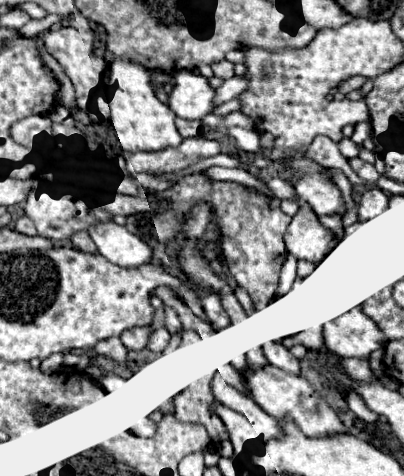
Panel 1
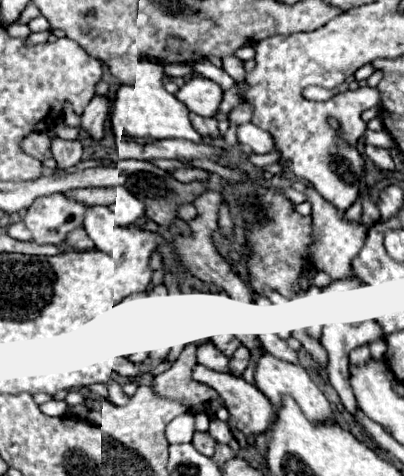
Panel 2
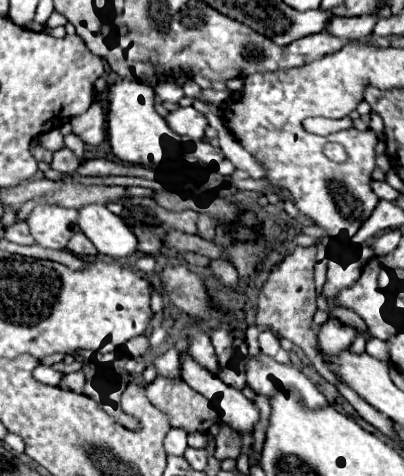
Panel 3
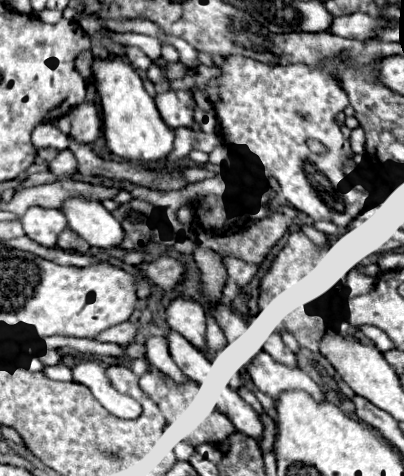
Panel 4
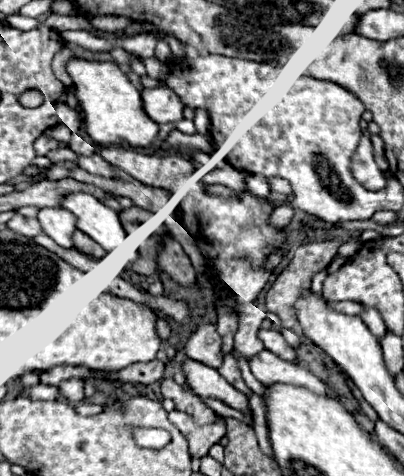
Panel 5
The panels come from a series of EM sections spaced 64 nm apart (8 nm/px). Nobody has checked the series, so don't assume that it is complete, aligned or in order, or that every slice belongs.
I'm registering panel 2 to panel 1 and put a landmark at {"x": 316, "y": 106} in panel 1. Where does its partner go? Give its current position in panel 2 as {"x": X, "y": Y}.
{"x": 332, "y": 95}

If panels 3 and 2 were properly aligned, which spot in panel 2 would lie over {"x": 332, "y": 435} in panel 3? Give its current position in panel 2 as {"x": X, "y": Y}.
{"x": 328, "y": 438}

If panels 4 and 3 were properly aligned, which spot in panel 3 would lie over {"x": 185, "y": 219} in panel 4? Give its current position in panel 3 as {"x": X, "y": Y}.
{"x": 188, "y": 225}

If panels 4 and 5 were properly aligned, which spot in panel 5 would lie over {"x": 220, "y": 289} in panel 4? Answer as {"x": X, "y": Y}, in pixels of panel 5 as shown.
{"x": 241, "y": 319}

